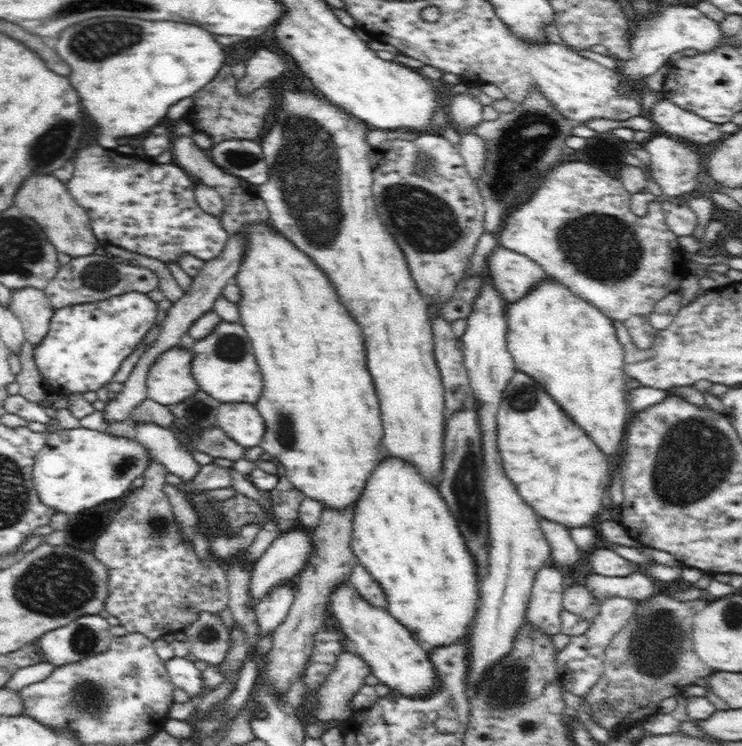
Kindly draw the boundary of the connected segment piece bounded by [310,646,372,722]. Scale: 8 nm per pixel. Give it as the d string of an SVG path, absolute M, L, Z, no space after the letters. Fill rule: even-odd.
M349 646L340 653L336 666L324 686L318 692L318 710L310 712L318 720L341 718L342 722L351 716L354 709L346 707L346 701L352 700L354 694L364 683L364 678L372 673L364 658Z

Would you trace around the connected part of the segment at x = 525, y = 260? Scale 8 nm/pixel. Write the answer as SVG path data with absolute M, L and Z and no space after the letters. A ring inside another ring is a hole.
M496 245L485 257L488 276L505 301L518 301L548 274L530 257Z

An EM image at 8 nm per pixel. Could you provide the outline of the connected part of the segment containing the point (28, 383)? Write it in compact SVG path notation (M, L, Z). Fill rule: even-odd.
M28 341L21 344L19 354L17 354L20 361L20 374L16 374L16 383L20 385L20 395L37 403L40 399L44 399L48 393L42 387L42 377L34 364L32 348L33 344Z

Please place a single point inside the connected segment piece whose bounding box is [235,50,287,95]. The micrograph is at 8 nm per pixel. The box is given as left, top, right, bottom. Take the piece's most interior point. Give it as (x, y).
(266, 65)

